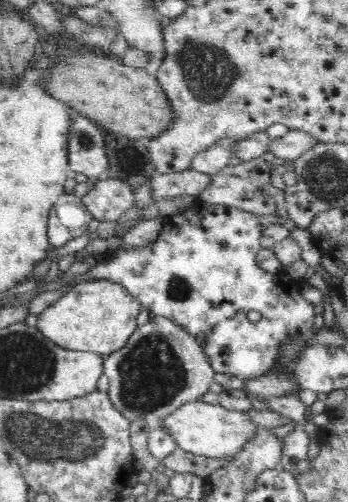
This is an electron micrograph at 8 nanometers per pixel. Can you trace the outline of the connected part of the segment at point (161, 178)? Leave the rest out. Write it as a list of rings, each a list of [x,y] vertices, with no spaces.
[[[187,170],[181,173],[155,173],[148,183],[153,202],[179,196],[193,196],[198,199],[200,192],[209,186],[211,176],[197,170]]]

